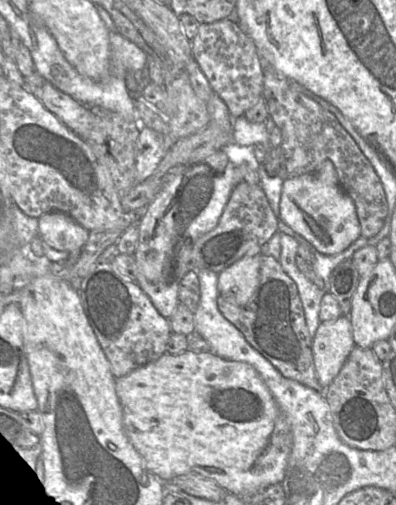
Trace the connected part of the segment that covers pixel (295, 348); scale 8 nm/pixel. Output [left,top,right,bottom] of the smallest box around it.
[217,254,324,391]

